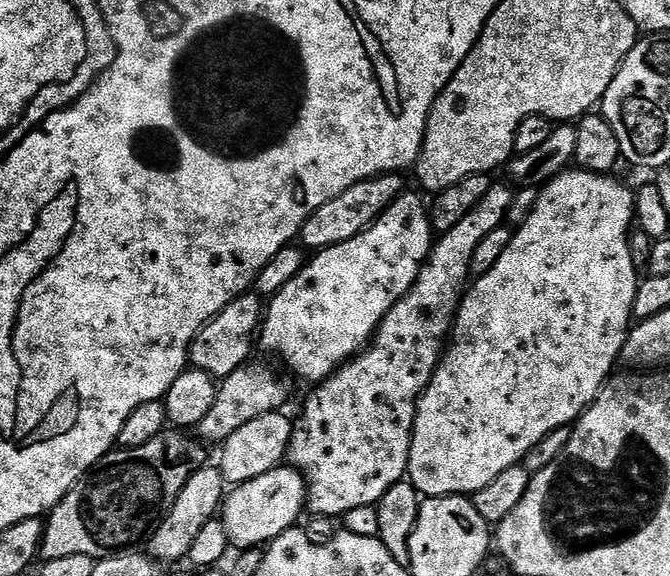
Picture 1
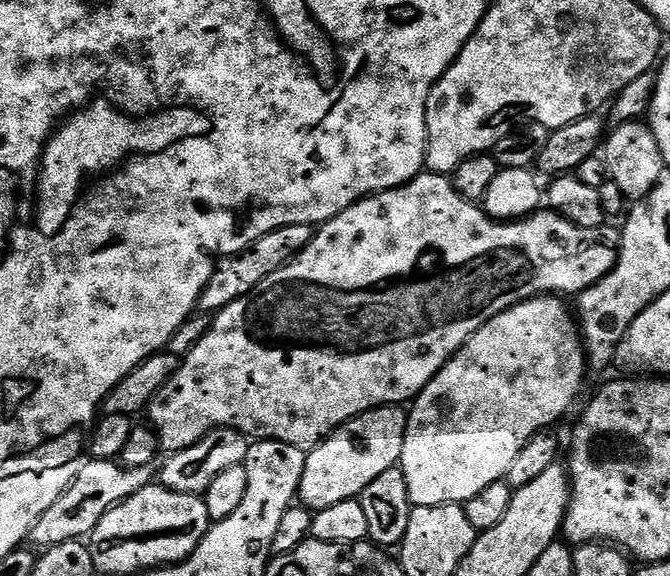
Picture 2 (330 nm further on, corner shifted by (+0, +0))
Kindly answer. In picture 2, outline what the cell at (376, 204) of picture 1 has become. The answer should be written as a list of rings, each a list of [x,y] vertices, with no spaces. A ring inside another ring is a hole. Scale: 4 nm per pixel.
[[[310,224],[282,226],[278,230],[262,234],[262,238],[255,240],[249,248],[242,249],[235,256],[223,257],[210,274],[210,282],[206,282],[202,290],[199,311],[204,314],[215,314],[220,309],[230,306],[238,298],[250,295],[262,281],[270,278],[270,274],[274,274],[274,270],[286,266],[299,252],[306,250],[313,235],[314,228]]]

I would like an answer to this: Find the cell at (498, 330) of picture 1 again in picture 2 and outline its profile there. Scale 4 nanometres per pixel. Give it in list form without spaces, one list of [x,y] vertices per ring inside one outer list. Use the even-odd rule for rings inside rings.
[[[556,294],[546,296],[536,296],[532,300],[523,300],[521,304],[516,304],[510,310],[490,318],[486,326],[479,328],[457,352],[434,374],[425,388],[411,401],[408,412],[408,425],[406,426],[406,442],[402,446],[402,458],[398,467],[404,471],[406,486],[410,494],[410,502],[418,508],[426,506],[442,506],[443,504],[463,505],[474,494],[482,494],[486,486],[494,482],[505,479],[510,470],[510,465],[514,463],[514,458],[518,458],[518,450],[534,438],[534,434],[551,429],[552,424],[556,424],[572,408],[572,403],[576,400],[576,395],[580,392],[580,387],[584,384],[584,368],[586,369],[586,353],[584,351],[584,341],[578,331],[577,321],[574,319],[574,312],[563,304],[561,297]]]

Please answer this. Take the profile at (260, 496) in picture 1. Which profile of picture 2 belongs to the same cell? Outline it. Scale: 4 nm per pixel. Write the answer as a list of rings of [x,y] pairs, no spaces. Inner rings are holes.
[[[385,406],[372,408],[346,421],[342,427],[335,428],[304,457],[299,503],[318,513],[326,510],[326,506],[360,497],[362,490],[366,490],[366,486],[370,486],[378,474],[386,474],[386,470],[399,465],[402,446],[406,442],[407,425],[408,412],[403,407]]]

